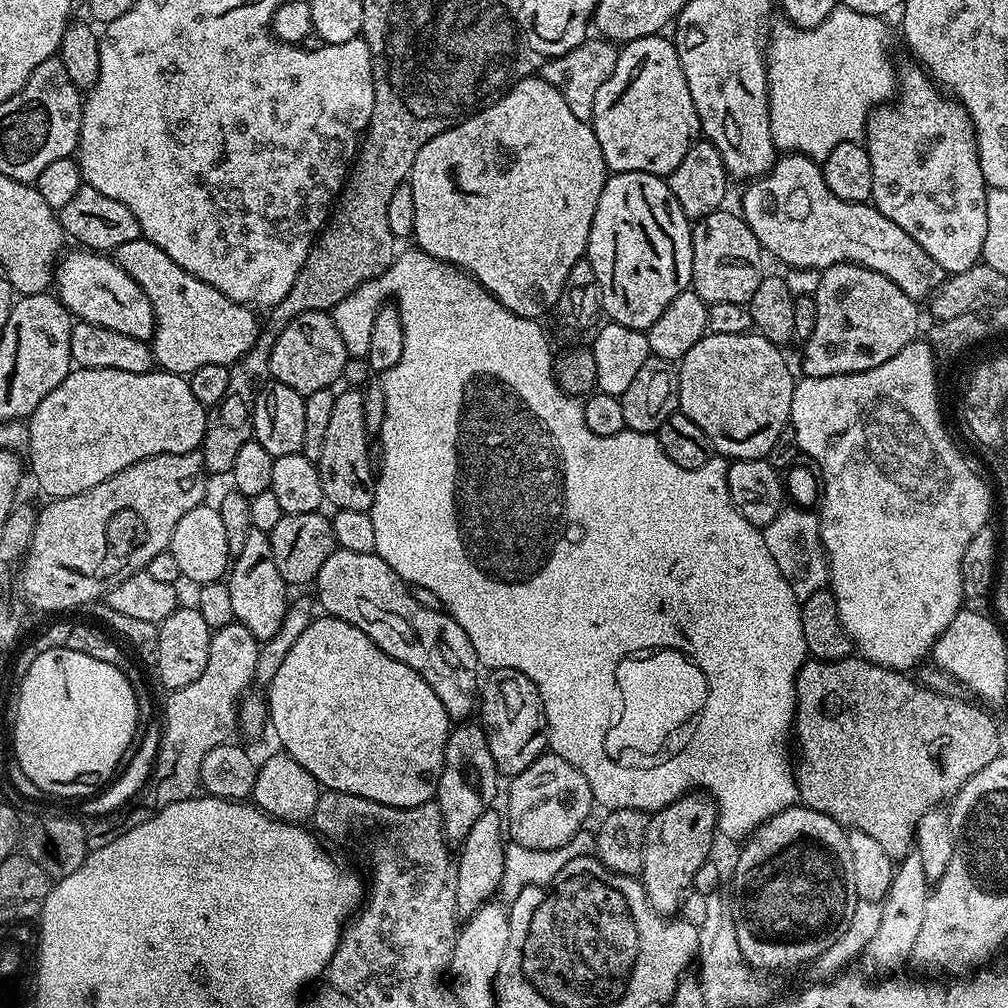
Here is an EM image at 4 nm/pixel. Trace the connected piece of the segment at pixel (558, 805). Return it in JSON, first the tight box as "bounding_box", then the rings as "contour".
{"bounding_box":[506,754,594,850],"contour":[[[543,754],[517,776],[511,777],[508,788],[506,832],[511,843],[530,846],[530,850],[554,850],[566,846],[574,834],[585,827],[594,809],[590,782],[582,778],[570,762],[561,756]]]}

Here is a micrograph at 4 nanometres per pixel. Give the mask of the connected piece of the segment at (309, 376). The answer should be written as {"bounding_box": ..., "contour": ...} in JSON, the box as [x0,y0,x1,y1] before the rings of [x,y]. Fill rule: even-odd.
{"bounding_box":[269,312,350,396],"contour":[[[303,312],[276,333],[276,341],[270,350],[269,377],[282,386],[290,386],[299,396],[314,394],[314,390],[326,390],[335,385],[335,380],[350,363],[346,342],[338,334],[328,312]]]}

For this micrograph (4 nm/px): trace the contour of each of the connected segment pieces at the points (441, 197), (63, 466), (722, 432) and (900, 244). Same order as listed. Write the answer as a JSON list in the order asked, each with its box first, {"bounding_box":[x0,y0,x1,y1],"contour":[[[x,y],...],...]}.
[{"bounding_box":[410,74,609,320],"contour":[[[539,74],[527,76],[493,104],[468,116],[450,130],[430,138],[430,142],[426,142],[422,150],[418,150],[418,158],[414,158],[410,177],[414,194],[412,236],[415,247],[421,252],[430,254],[434,259],[454,264],[469,276],[473,276],[494,299],[502,302],[502,306],[506,306],[506,310],[510,310],[515,316],[536,320],[543,312],[551,313],[555,309],[558,298],[562,294],[562,286],[566,286],[566,274],[570,274],[570,266],[585,259],[590,226],[594,222],[594,210],[598,210],[598,198],[602,198],[602,186],[608,181],[609,175],[602,158],[602,146],[598,146],[598,138],[594,134],[591,123],[574,118],[570,106],[566,106],[566,98],[562,98],[562,94],[550,82],[546,82]]]},{"bounding_box":[26,368,208,498],"contour":[[[76,368],[68,373],[67,378],[61,384],[54,386],[54,390],[50,390],[50,394],[46,394],[46,398],[42,398],[42,402],[38,402],[32,415],[27,417],[26,423],[28,425],[26,455],[28,455],[29,462],[32,463],[32,476],[36,479],[37,486],[45,492],[45,497],[59,498],[82,494],[86,490],[90,490],[90,486],[98,486],[98,482],[106,482],[106,478],[118,474],[118,470],[139,460],[145,460],[158,454],[186,454],[197,451],[203,445],[204,431],[208,429],[208,412],[204,405],[198,402],[198,398],[194,398],[194,390],[190,390],[187,379],[183,376],[175,376],[172,372],[153,370],[142,374],[126,374],[126,370]]]},{"bounding_box":[678,331,796,460],"contour":[[[755,331],[742,334],[709,332],[678,364],[679,411],[710,438],[721,457],[762,460],[792,419],[790,402],[796,380],[777,345]]]},{"bounding_box":[744,154,946,302],"contour":[[[784,154],[777,159],[769,172],[751,181],[744,192],[744,221],[754,230],[754,238],[758,238],[761,248],[769,257],[777,256],[788,268],[802,268],[805,270],[823,270],[838,263],[852,263],[868,267],[885,275],[917,302],[927,301],[943,285],[946,273],[902,226],[894,226],[890,218],[886,218],[871,203],[855,204],[846,202],[834,194],[826,186],[824,169],[817,161],[799,154]]]}]

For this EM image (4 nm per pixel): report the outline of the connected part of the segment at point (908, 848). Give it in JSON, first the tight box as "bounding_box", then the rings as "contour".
{"bounding_box":[794,654,1002,858],"contour":[[[851,654],[843,660],[822,661],[809,658],[798,670],[796,675],[796,719],[794,721],[794,740],[800,743],[800,761],[797,759],[794,764],[796,774],[796,791],[798,800],[803,807],[813,808],[822,814],[834,817],[845,829],[855,830],[862,834],[870,834],[886,854],[894,858],[903,858],[913,851],[916,838],[916,827],[922,818],[922,814],[939,809],[940,804],[951,801],[956,793],[962,790],[962,786],[978,770],[990,766],[1002,755],[1000,748],[1000,732],[996,729],[996,724],[983,712],[985,709],[979,703],[971,702],[967,704],[964,700],[958,700],[953,694],[943,694],[935,692],[932,688],[925,688],[923,684],[912,680],[911,675],[895,668],[883,668],[880,664],[871,664],[869,660],[861,658],[859,655]]]}

